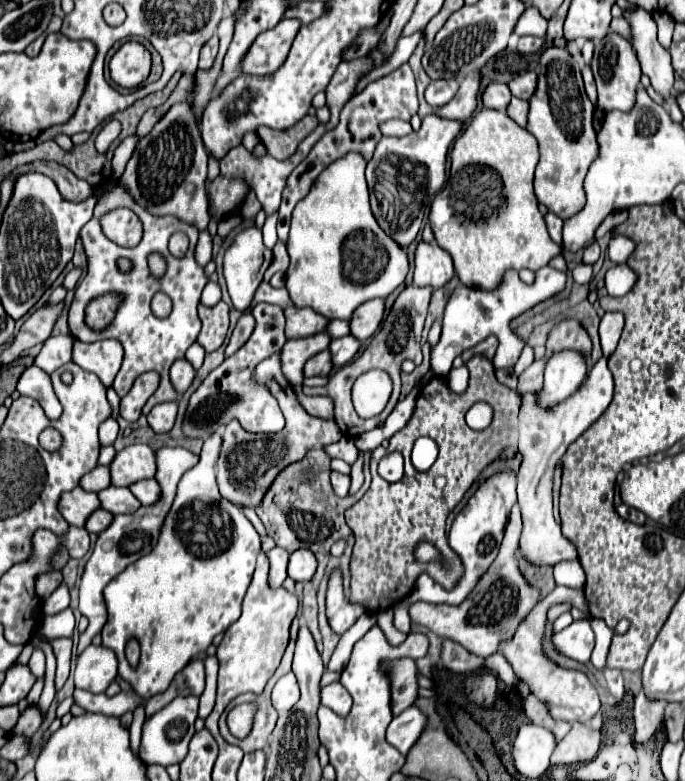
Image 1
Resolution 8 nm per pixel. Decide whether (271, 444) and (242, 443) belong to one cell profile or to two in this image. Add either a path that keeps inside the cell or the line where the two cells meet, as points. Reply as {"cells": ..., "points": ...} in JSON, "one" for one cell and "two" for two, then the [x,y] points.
{"cells":"one","points":[[257,451]]}

